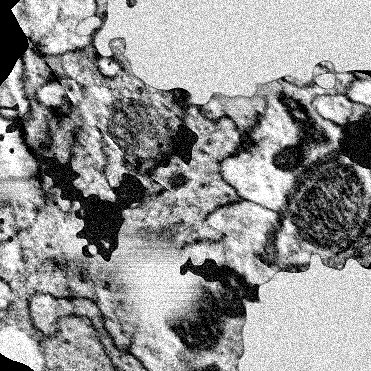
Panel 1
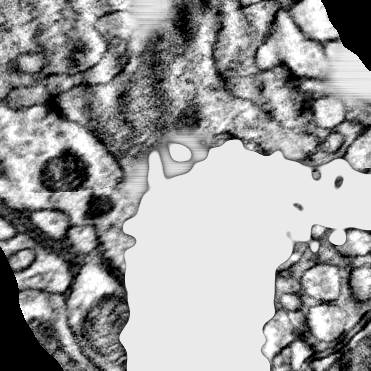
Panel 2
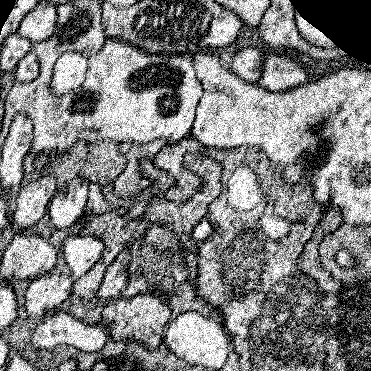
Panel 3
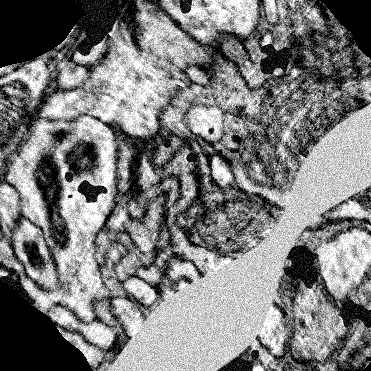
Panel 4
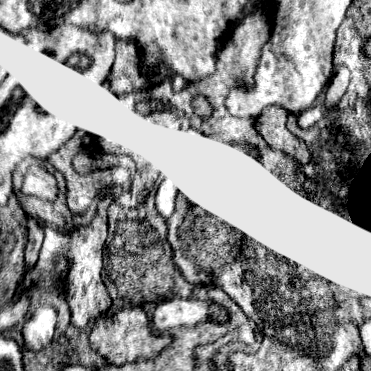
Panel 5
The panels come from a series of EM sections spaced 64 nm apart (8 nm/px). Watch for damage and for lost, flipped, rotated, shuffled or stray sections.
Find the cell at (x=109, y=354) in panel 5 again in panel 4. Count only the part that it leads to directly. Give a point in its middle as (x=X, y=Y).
(x=318, y=328)

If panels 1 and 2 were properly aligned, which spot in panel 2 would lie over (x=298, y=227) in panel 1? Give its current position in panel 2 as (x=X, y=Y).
(x=110, y=295)

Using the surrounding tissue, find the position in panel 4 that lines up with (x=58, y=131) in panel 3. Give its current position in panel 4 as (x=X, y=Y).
(x=73, y=277)

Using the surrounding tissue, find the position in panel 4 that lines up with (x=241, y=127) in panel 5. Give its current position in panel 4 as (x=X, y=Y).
(x=218, y=96)

